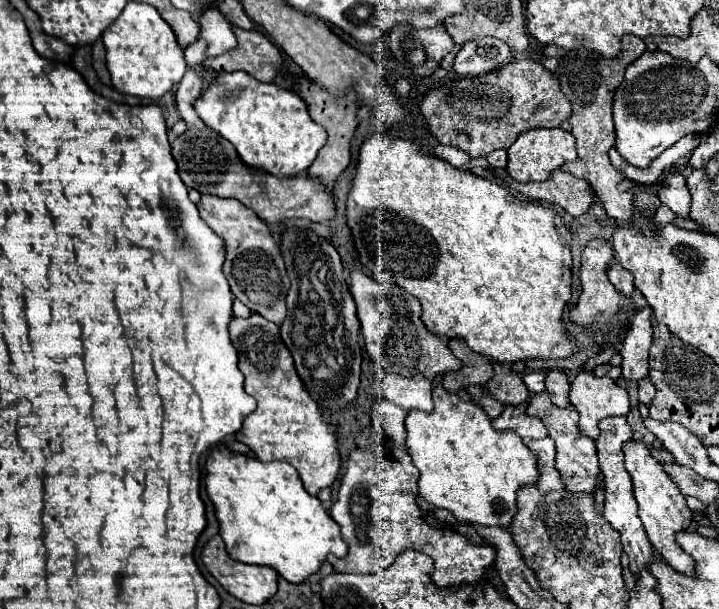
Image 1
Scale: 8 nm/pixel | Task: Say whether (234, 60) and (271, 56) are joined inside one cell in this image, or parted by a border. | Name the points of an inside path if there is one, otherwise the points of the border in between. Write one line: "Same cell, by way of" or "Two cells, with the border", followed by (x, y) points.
Same cell, by way of (253, 58)

